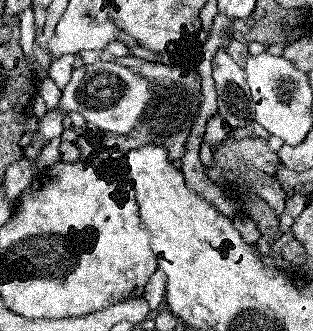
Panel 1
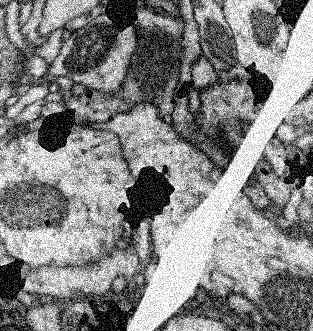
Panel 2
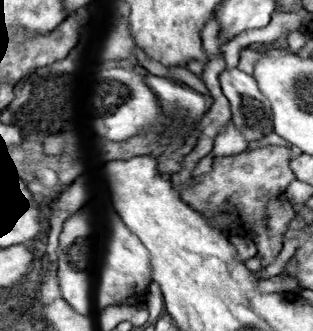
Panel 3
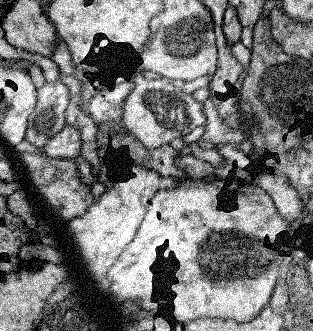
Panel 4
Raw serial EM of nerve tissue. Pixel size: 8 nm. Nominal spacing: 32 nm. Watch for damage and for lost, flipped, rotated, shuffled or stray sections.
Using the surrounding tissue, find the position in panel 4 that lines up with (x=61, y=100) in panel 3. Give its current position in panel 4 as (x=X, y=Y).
(x=291, y=93)

